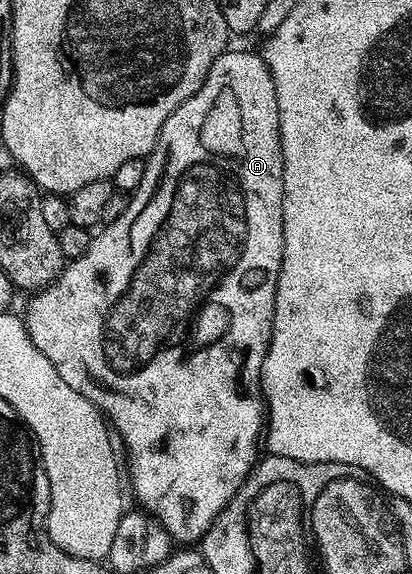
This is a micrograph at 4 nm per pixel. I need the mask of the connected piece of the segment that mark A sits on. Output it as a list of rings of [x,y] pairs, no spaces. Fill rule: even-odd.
[[[234,49],[214,59],[202,87],[190,95],[182,107],[175,109],[170,119],[166,119],[156,146],[144,161],[142,183],[131,194],[126,211],[122,211],[118,219],[107,222],[95,234],[97,237],[89,243],[84,257],[76,257],[73,261],[71,258],[59,277],[47,289],[33,296],[36,298],[29,303],[26,316],[30,339],[38,351],[42,351],[42,355],[54,363],[54,371],[58,371],[62,380],[70,383],[78,395],[96,405],[118,437],[120,432],[128,448],[128,457],[132,460],[132,489],[141,501],[137,502],[161,519],[176,543],[199,542],[217,515],[228,506],[228,500],[239,491],[258,460],[256,444],[259,441],[261,444],[262,430],[266,425],[260,372],[272,338],[276,284],[284,258],[284,160],[280,146],[278,95],[272,72],[259,52],[243,53],[240,49]]]

